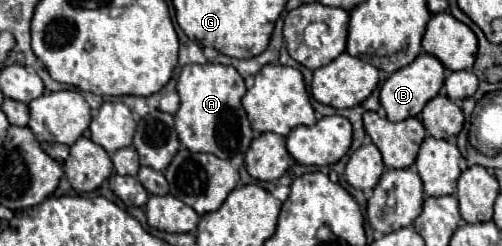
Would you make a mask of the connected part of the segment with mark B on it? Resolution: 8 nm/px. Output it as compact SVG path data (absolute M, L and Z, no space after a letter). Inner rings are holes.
M421 52L411 64L407 64L405 68L393 72L385 80L385 84L381 86L379 100L381 100L381 106L385 108L387 118L391 122L399 122L399 120L405 120L409 116L419 116L421 110L423 110L423 106L433 96L439 94L443 82L445 82L445 68L443 68L443 64L435 56L431 56L427 52Z

